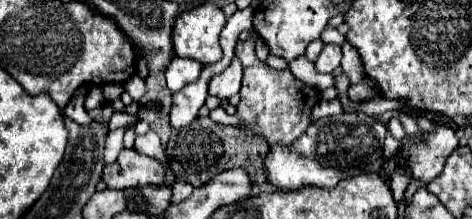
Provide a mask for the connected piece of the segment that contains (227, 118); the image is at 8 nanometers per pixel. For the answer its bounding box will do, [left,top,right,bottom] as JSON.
[209,107,241,127]

